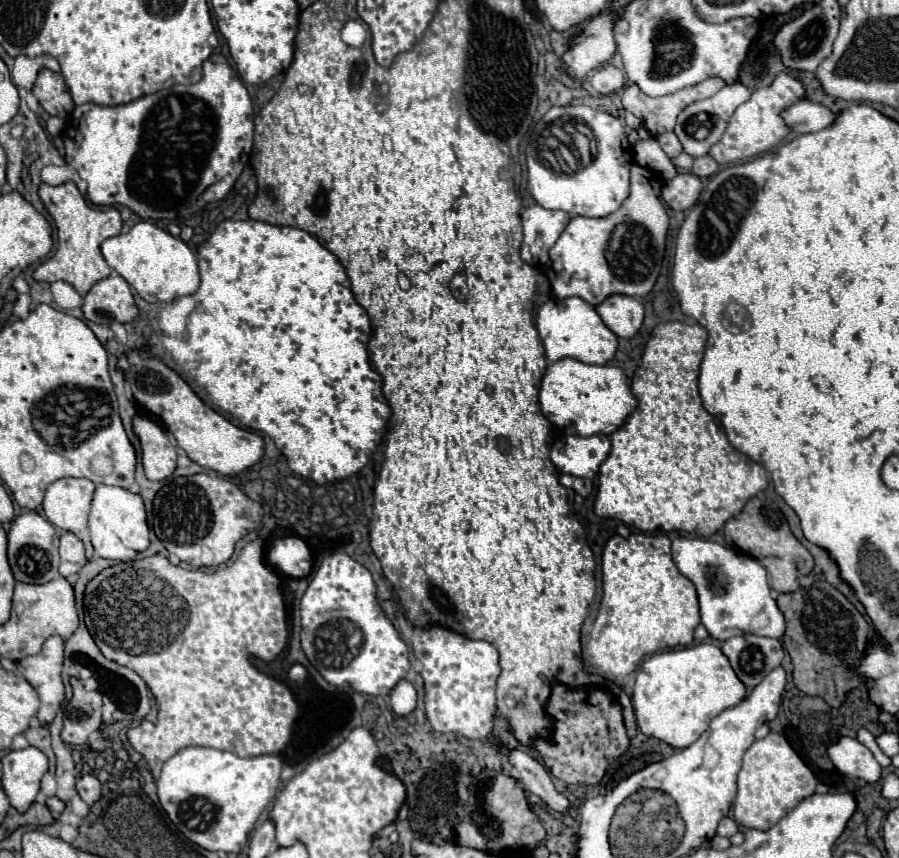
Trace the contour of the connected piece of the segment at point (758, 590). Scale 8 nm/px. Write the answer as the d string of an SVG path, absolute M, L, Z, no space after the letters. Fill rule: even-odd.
M684 536L672 540L672 556L678 570L696 584L702 624L714 640L724 642L726 638L742 634L782 638L784 616L770 596L766 570L756 558L724 548L712 540Z

